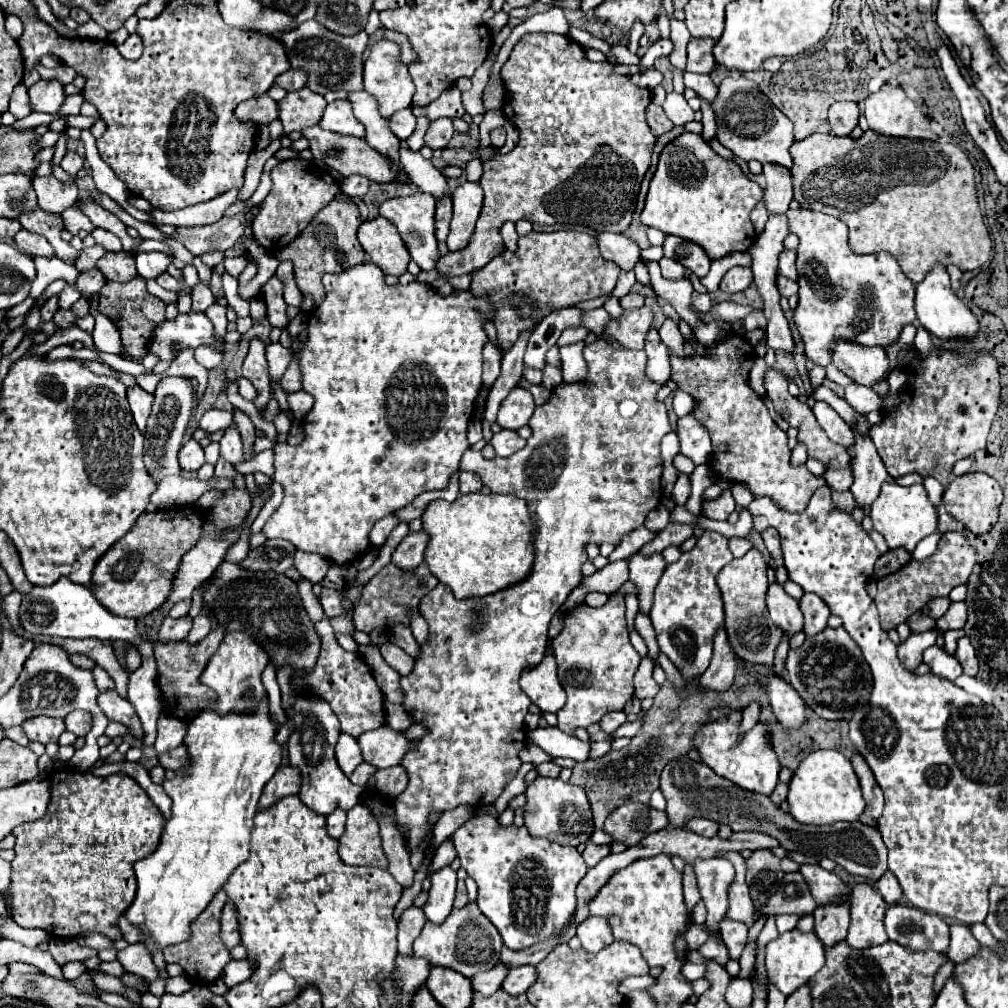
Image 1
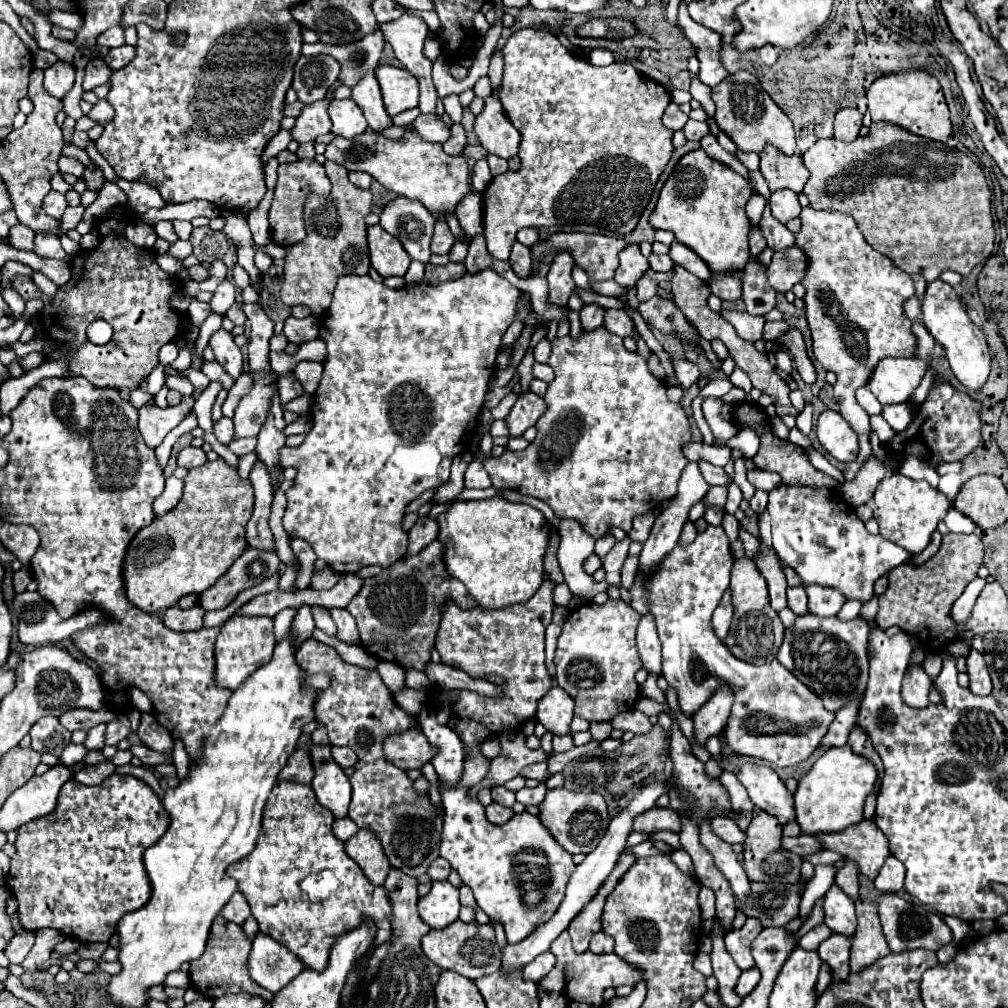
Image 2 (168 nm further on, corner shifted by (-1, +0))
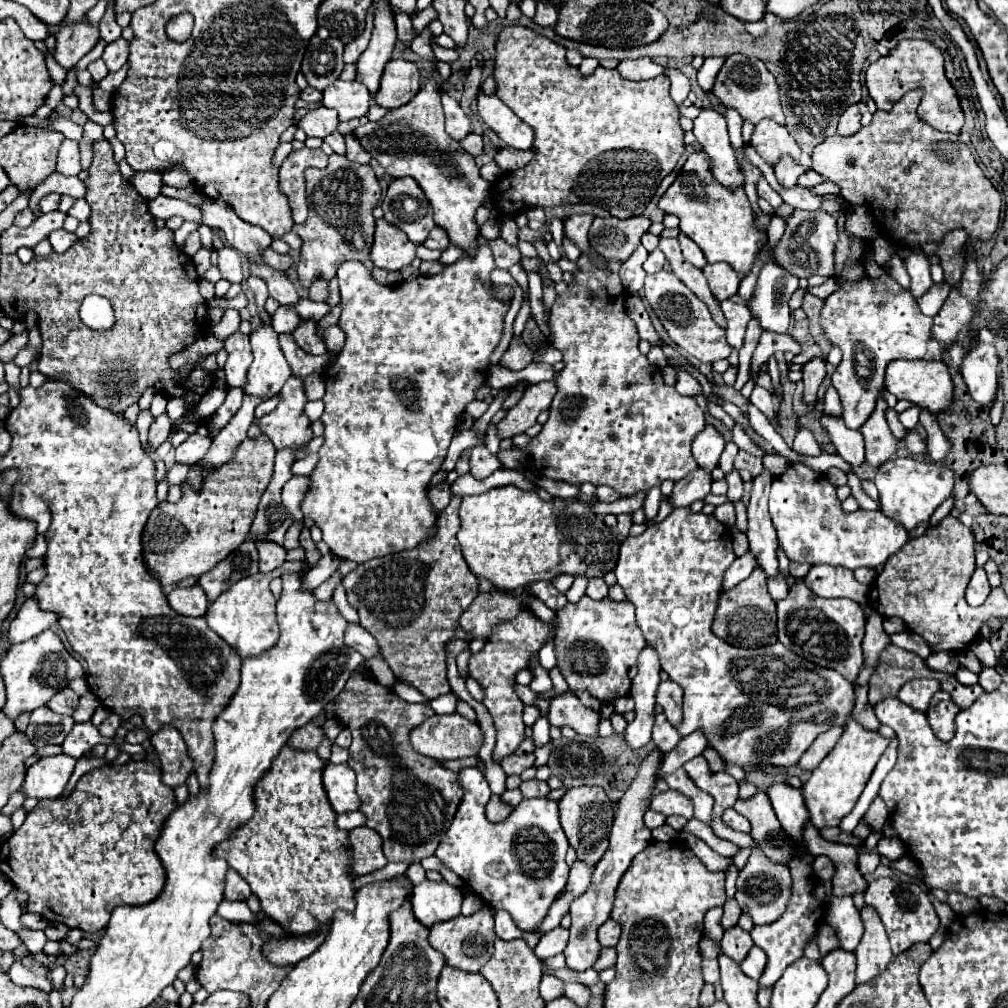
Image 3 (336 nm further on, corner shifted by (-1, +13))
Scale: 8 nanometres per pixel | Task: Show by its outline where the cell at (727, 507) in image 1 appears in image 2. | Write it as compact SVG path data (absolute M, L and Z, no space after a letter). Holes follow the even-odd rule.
M726 514L726 516L724 516L722 528L726 530L726 534L728 534L728 538L730 538L732 542L738 540L738 522L736 522L736 518L734 518L732 514Z

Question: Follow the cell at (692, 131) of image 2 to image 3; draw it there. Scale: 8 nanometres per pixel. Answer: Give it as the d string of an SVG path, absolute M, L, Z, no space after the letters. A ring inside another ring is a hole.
M702 109L700 115L694 119L692 133L696 135L702 149L710 155L714 177L722 185L728 185L730 189L744 185L742 173L738 169L738 163L734 159L734 151L728 139L726 119L712 109Z

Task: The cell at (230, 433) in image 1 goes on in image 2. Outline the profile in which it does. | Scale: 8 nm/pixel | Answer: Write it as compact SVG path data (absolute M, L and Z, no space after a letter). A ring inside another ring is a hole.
M258 372L252 374L252 388L248 394L240 400L236 414L234 414L234 426L236 426L236 438L256 436L262 428L262 422L266 422L266 414L270 412L270 402L278 390L278 374Z

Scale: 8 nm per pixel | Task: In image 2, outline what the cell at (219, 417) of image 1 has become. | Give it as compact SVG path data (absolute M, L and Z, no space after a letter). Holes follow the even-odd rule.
M220 418L214 424L214 434L222 444L230 444L234 440L234 424L230 418Z

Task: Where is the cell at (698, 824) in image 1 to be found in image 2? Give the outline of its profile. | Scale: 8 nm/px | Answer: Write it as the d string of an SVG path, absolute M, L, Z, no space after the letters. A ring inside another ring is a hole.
M714 818L712 830L716 832L716 836L720 836L728 844L736 844L736 842L742 844L746 838L744 832L738 828L738 824L732 818Z

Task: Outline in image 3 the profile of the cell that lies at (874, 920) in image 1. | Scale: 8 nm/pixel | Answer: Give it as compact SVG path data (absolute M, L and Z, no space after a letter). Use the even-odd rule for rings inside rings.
M864 905L860 913L864 923L864 935L854 951L858 959L856 983L866 983L878 973L882 973L882 969L886 969L886 965L892 959L892 951L878 913L870 909L870 905Z

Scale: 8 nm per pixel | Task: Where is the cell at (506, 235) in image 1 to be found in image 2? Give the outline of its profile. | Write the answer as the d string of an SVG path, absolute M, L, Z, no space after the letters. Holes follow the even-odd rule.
M514 242L512 246L512 254L510 254L510 264L512 264L512 270L518 278L530 278L532 276L532 254L530 254L530 248L520 244L520 242Z

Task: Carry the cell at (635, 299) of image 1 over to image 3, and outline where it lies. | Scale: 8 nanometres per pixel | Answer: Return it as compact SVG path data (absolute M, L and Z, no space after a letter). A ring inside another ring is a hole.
M656 249L656 251L652 251L652 253L648 255L648 259L646 259L646 263L644 263L644 271L646 271L648 275L654 275L654 273L662 271L664 263L666 263L664 253L662 253L660 249Z

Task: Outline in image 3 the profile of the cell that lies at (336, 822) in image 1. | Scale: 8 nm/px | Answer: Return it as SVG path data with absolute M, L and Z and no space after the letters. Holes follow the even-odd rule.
M348 811L348 813L340 813L336 817L336 825L340 829L346 829L346 831L356 829L356 827L362 827L364 823L366 823L366 817L360 811Z

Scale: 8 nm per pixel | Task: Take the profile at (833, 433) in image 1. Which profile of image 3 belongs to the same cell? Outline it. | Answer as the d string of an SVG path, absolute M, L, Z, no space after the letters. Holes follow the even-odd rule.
M822 413L820 425L828 433L832 445L836 447L838 455L850 463L850 465L862 465L864 463L864 441L862 433L856 429L848 429L838 415L826 415Z

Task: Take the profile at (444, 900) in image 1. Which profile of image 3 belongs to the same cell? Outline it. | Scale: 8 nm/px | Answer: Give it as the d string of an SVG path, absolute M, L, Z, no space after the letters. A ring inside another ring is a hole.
M422 881L412 889L412 911L426 927L456 917L460 905L462 893L446 881Z

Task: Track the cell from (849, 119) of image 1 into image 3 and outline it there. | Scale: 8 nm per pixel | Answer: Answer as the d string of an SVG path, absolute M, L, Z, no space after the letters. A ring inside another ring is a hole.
M850 105L842 117L840 117L840 123L838 123L838 135L854 135L862 125L860 125L860 117L862 117L862 111L860 111L860 105Z

